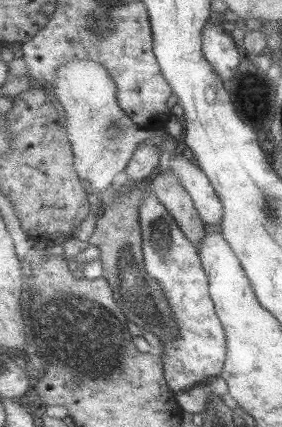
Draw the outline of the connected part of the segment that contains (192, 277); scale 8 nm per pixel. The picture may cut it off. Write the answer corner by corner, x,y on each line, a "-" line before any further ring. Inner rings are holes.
154,194
144,197
141,224
146,268
160,282
180,328
178,341
161,340
166,353
164,375
173,393
187,392
202,381
221,376
228,359
228,336
210,295
210,280
197,246

